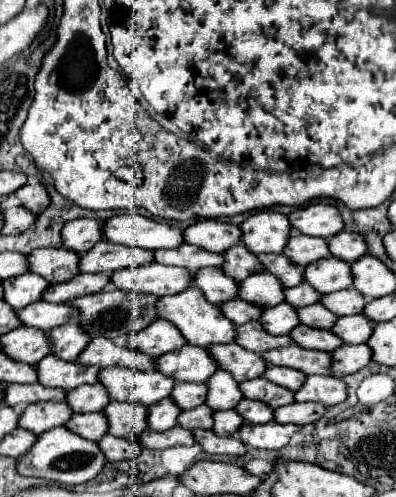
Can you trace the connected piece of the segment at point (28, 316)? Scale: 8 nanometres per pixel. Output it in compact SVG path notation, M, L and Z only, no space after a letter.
M38 301L32 305L26 305L24 309L16 311L20 317L20 323L24 327L34 327L40 331L50 331L54 327L60 327L68 323L70 319L78 317L78 311L66 303L46 303Z

